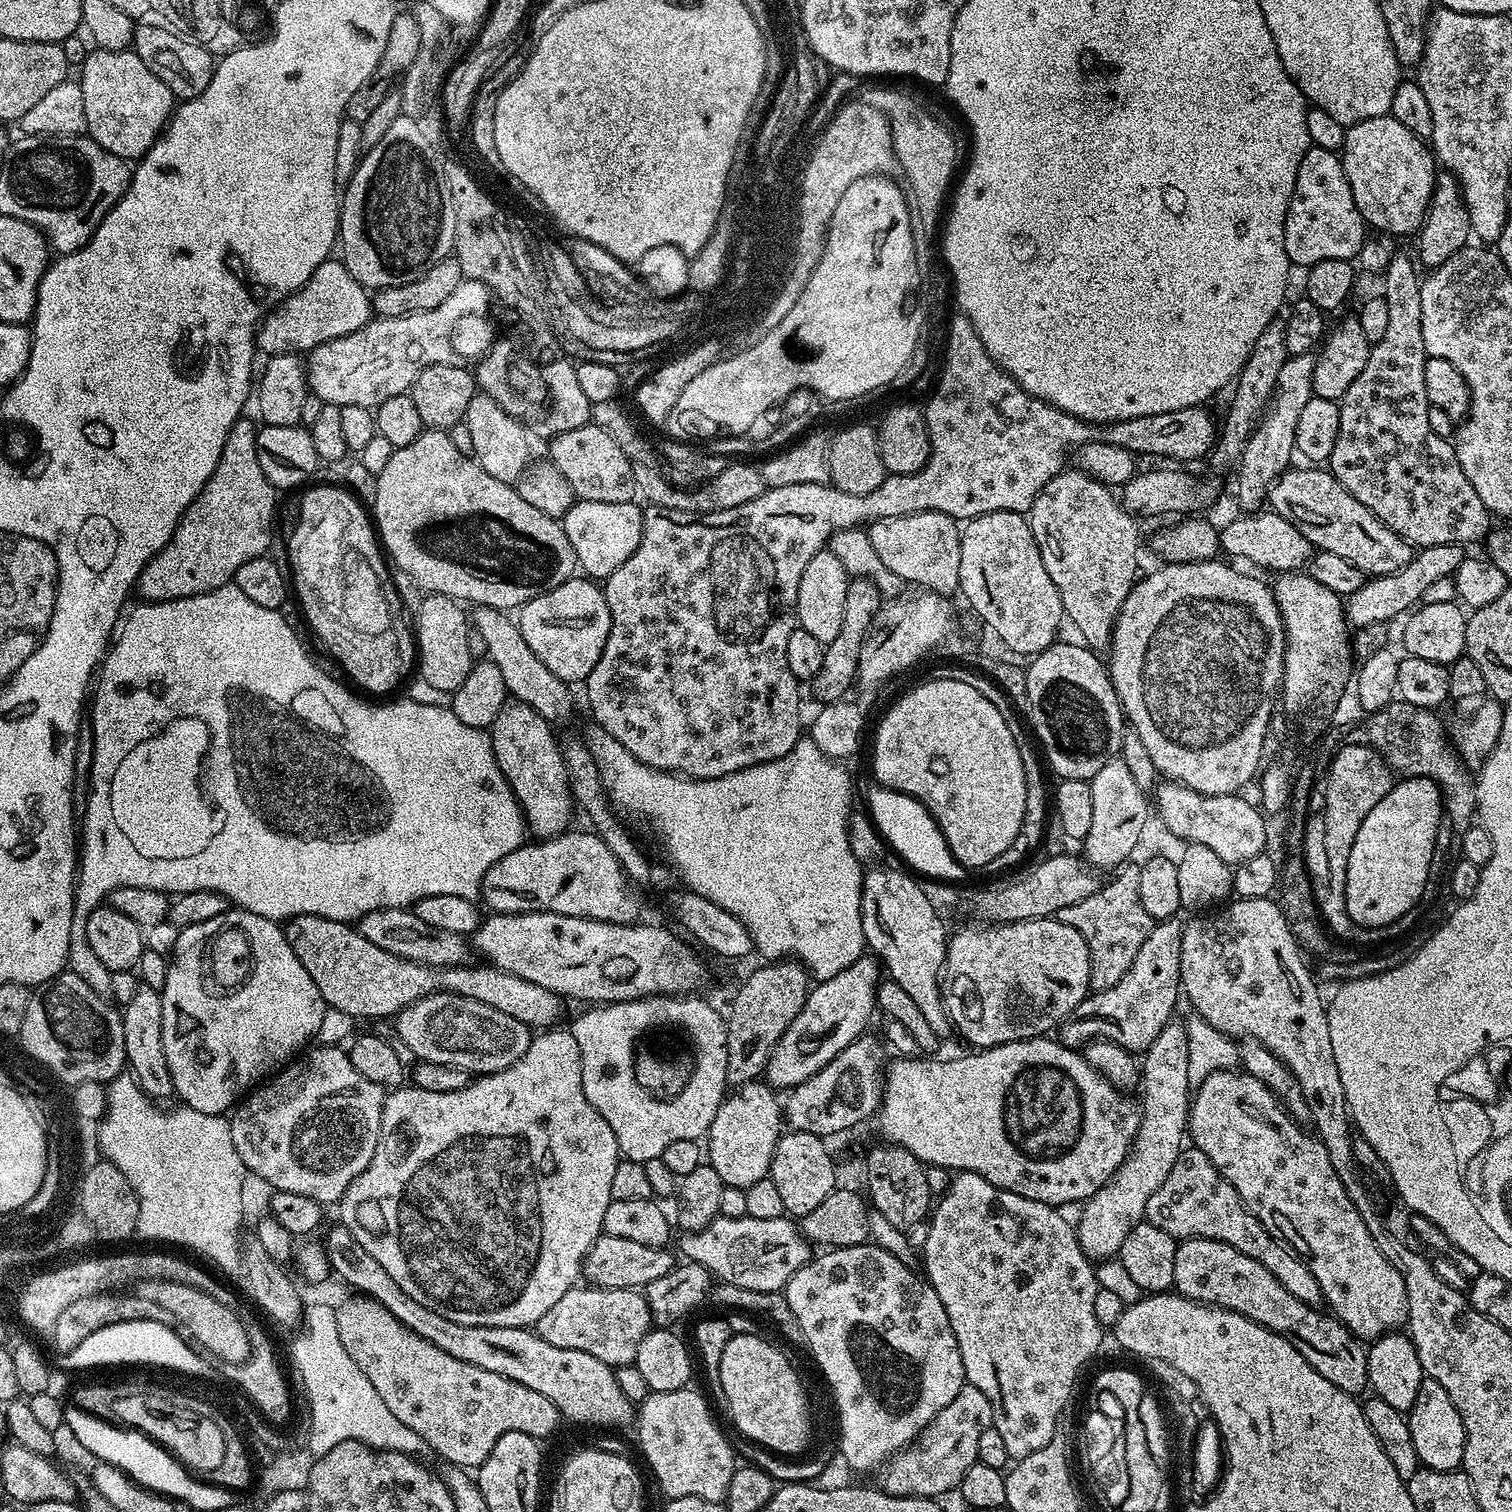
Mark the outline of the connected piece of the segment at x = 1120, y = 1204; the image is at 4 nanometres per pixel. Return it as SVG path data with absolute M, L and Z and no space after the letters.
M1168 1023L1162 1034L1158 1034L1158 1038L1154 1038L1154 1042L1150 1042L1150 1046L1142 1053L1139 1090L1140 1126L1138 1134L1132 1139L1132 1148L1126 1154L1122 1166L1118 1166L1116 1173L1089 1200L1083 1201L1081 1208L1084 1209L1080 1212L1080 1221L1075 1221L1074 1224L1078 1242L1085 1255L1093 1262L1111 1260L1119 1253L1126 1234L1130 1234L1130 1230L1134 1230L1134 1226L1138 1226L1144 1220L1146 1202L1150 1202L1150 1194L1154 1194L1154 1190L1158 1190L1158 1186L1166 1182L1174 1162L1178 1162L1178 1154L1185 1147L1188 1112L1192 1108L1194 1086L1190 1082L1190 1058L1183 1023Z

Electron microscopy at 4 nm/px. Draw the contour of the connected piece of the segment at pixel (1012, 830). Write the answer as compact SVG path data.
M937 678L910 689L881 718L876 728L872 772L879 787L913 796L932 815L954 858L965 869L987 869L988 864L1018 838L1022 814L1026 814L1026 774L1022 770L1022 754L1018 754L1018 742L1014 742L1014 734L1010 734L1010 726L1006 718L998 714L994 702L966 682Z

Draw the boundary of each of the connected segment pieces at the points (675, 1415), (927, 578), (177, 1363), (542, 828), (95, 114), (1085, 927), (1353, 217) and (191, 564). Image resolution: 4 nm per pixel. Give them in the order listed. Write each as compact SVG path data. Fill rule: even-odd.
M692 1386L665 1392L649 1391L646 1399L638 1406L634 1416L634 1429L640 1435L640 1448L665 1492L668 1500L674 1498L706 1498L706 1502L723 1502L726 1490L730 1490L730 1478L738 1466L738 1460L732 1453L732 1444L724 1437L722 1429L716 1425L708 1404L700 1392L695 1392Z
M919 512L918 514L906 514L905 516L895 516L889 520L873 520L867 525L866 531L869 538L874 542L880 540L892 540L892 544L883 545L880 548L880 557L890 571L898 574L901 581L917 580L921 589L936 592L939 596L951 597L952 591L955 593L960 587L960 563L962 554L960 553L960 533L961 525L952 516L938 514L937 512Z
M149 1320L111 1323L92 1331L74 1350L63 1353L59 1359L66 1370L84 1370L122 1364L144 1364L176 1370L179 1375L196 1379L210 1372L210 1363L187 1339L175 1329Z
M509 699L498 710L490 729L492 749L496 765L502 770L506 782L520 804L524 823L533 837L547 838L559 836L569 831L574 813L572 792L568 789L568 771L562 762L560 742L557 733L552 733L553 725L530 706L520 700Z
M96 48L79 65L78 83L86 106L86 135L102 150L129 162L139 161L154 146L174 111L174 97L166 82L138 58L134 50L115 52Z
M1131 864L1121 867L1109 884L1108 881L1101 883L1097 892L1090 894L1090 898L1082 898L1082 902L1074 902L1074 906L1065 906L1055 914L1055 919L1066 926L1074 926L1074 930L1078 930L1086 942L1090 954L1088 987L1092 992L1110 990L1110 986L1114 986L1118 978L1130 970L1130 962L1134 962L1142 942L1150 938L1154 921L1150 914L1146 914L1138 894L1140 864Z
M1310 146L1298 166L1294 194L1286 210L1284 241L1289 261L1293 265L1303 266L1327 260L1355 261L1362 250L1365 235L1366 225L1354 202L1354 194L1339 155Z
M248 418L237 420L230 430L214 474L184 511L168 545L142 570L138 592L145 601L181 600L218 590L235 577L238 566L269 551L278 490L258 466L257 431Z

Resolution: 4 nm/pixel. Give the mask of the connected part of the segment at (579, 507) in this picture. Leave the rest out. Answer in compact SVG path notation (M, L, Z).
M577 499L562 517L564 533L570 538L570 546L576 555L579 571L596 582L608 579L642 542L642 518L644 508L636 502L594 502Z

